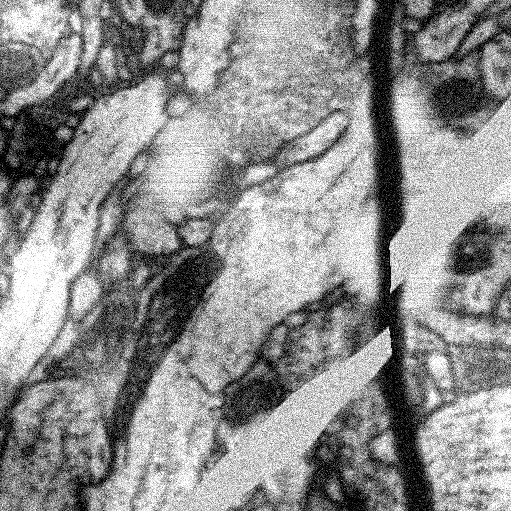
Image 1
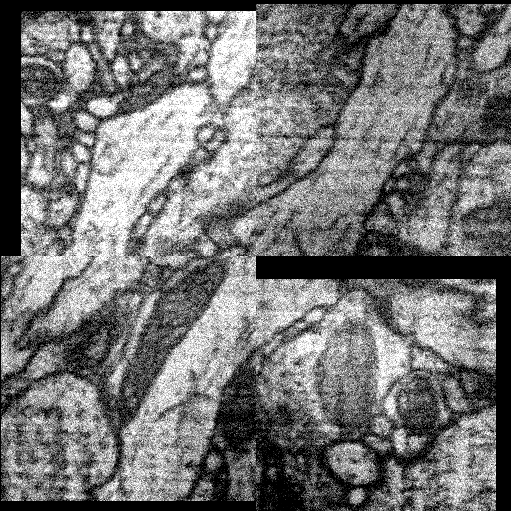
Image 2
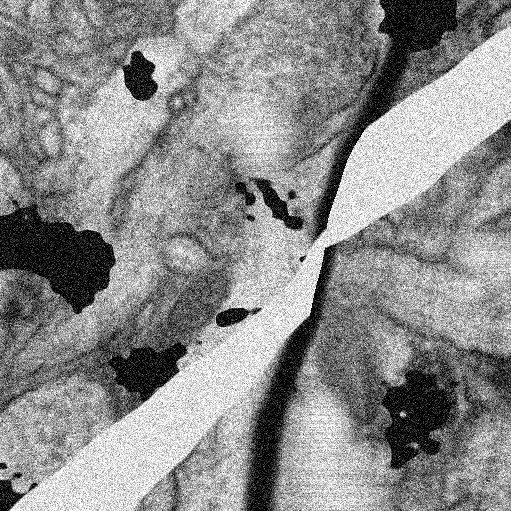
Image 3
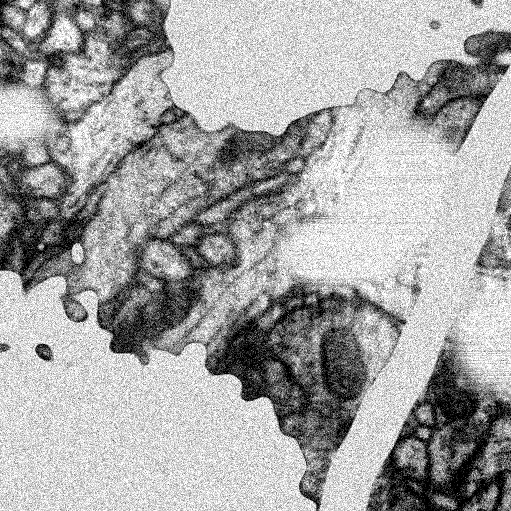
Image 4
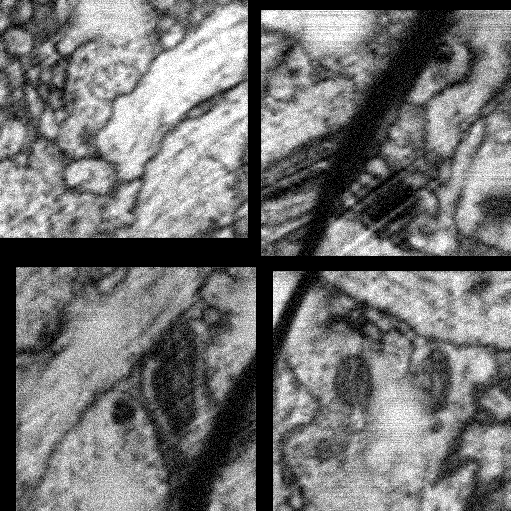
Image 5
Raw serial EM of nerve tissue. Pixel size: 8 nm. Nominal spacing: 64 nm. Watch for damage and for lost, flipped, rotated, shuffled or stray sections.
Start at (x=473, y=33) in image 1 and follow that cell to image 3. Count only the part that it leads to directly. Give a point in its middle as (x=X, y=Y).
(x=496, y=2)

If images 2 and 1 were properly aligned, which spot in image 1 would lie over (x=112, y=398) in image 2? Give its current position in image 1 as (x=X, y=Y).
(x=112, y=397)

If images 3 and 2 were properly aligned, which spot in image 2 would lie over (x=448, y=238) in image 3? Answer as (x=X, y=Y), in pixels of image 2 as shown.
(x=446, y=226)

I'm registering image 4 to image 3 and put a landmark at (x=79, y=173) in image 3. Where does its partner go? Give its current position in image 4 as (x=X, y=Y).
(x=58, y=181)

